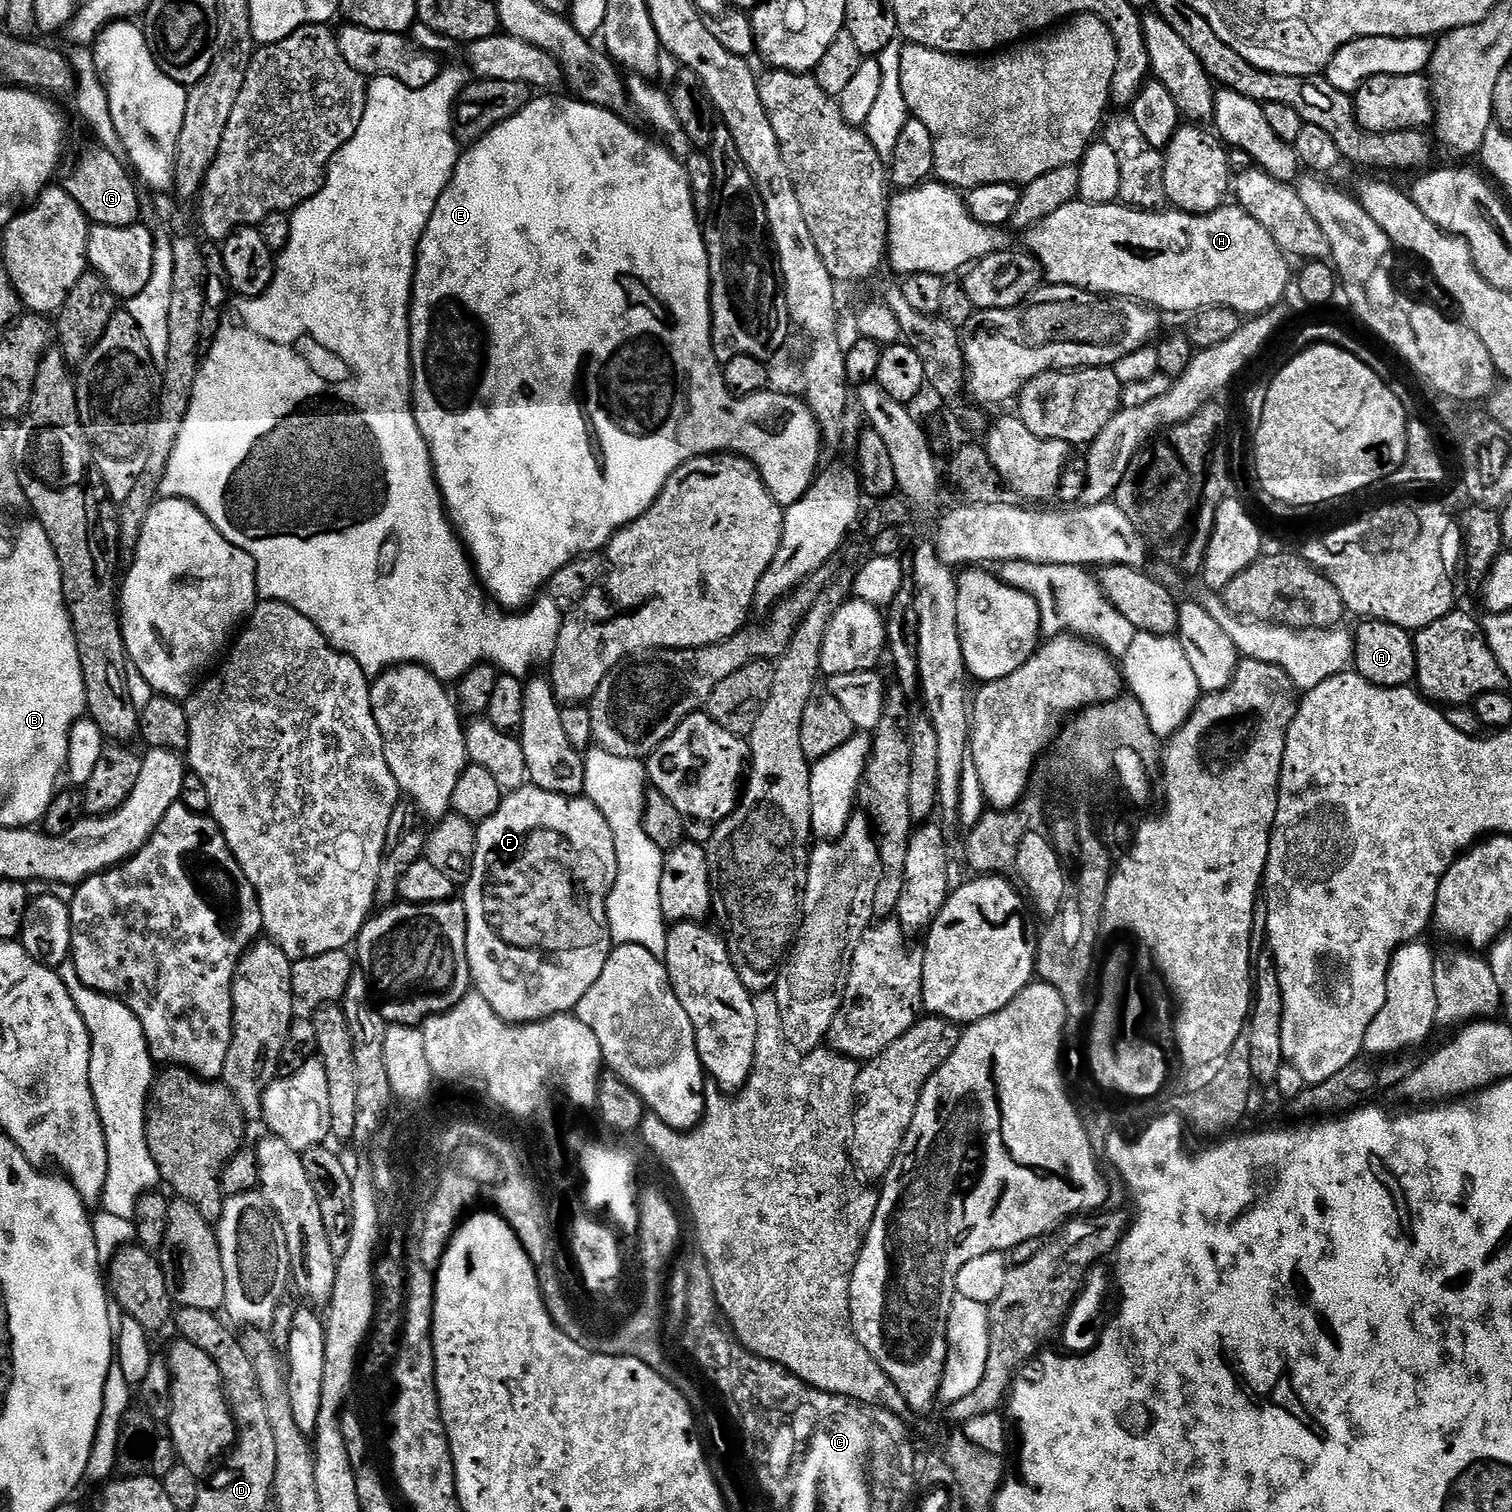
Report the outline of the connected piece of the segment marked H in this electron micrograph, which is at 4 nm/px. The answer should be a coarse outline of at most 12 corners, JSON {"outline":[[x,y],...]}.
{"outline":[[1077,198],[1027,229],[1049,285],[1251,318],[1289,257],[1239,206]]}

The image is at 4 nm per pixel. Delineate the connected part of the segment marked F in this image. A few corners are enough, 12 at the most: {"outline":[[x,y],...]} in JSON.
{"outline":[[535,786],[479,821],[471,987],[571,1013],[614,947],[591,800]]}

